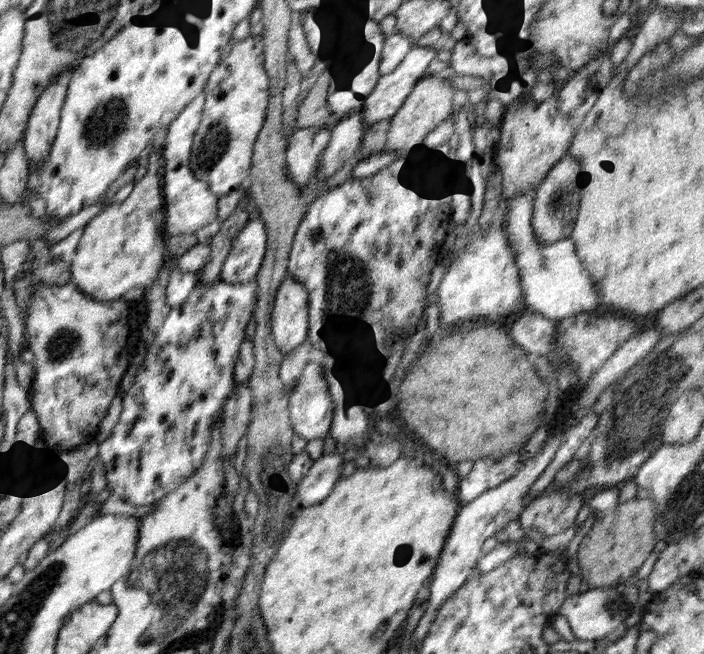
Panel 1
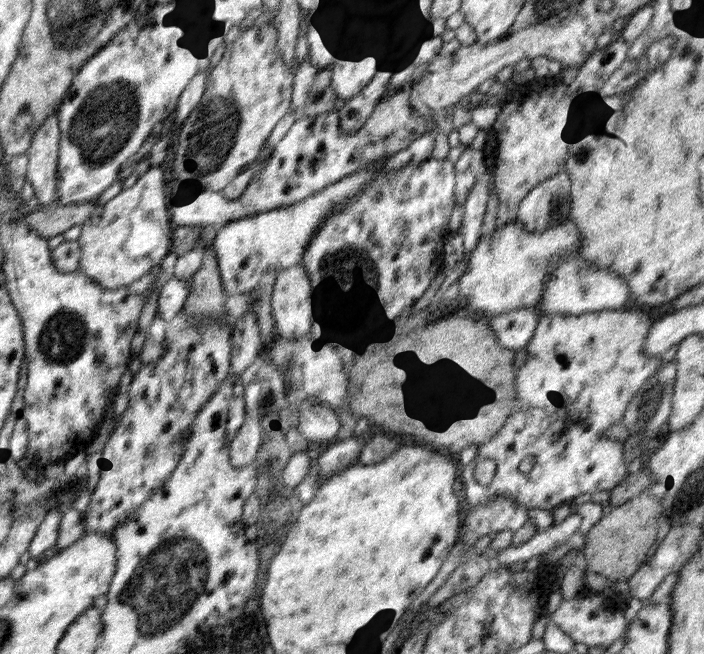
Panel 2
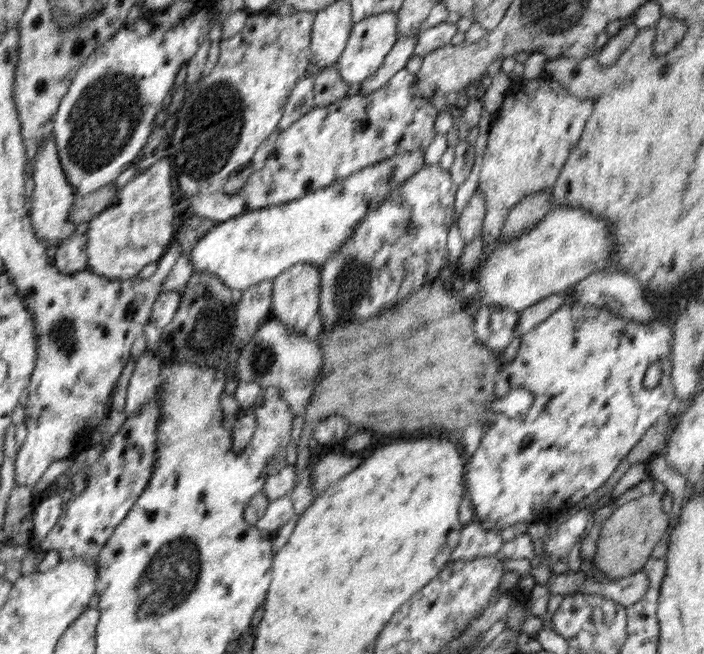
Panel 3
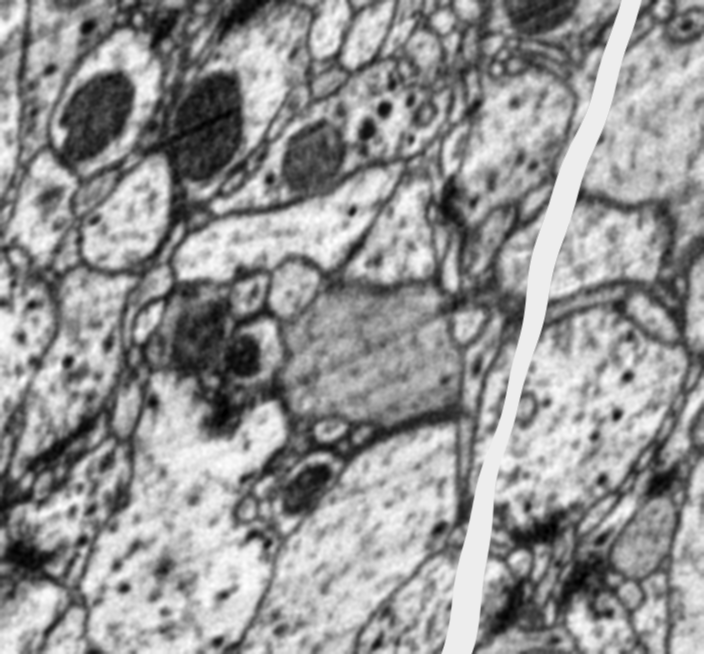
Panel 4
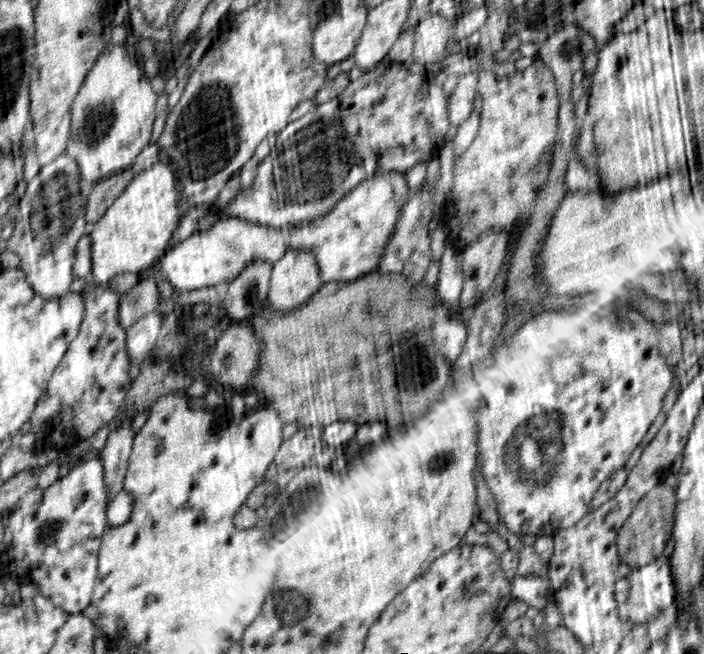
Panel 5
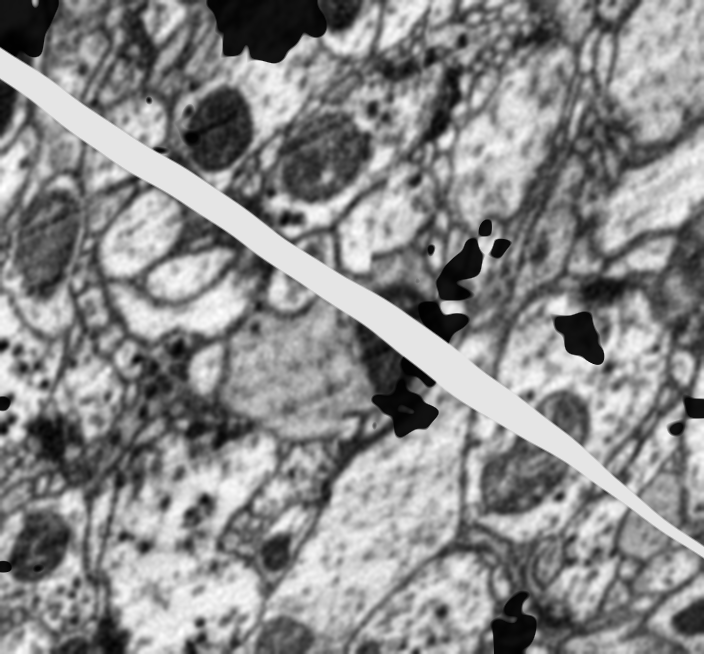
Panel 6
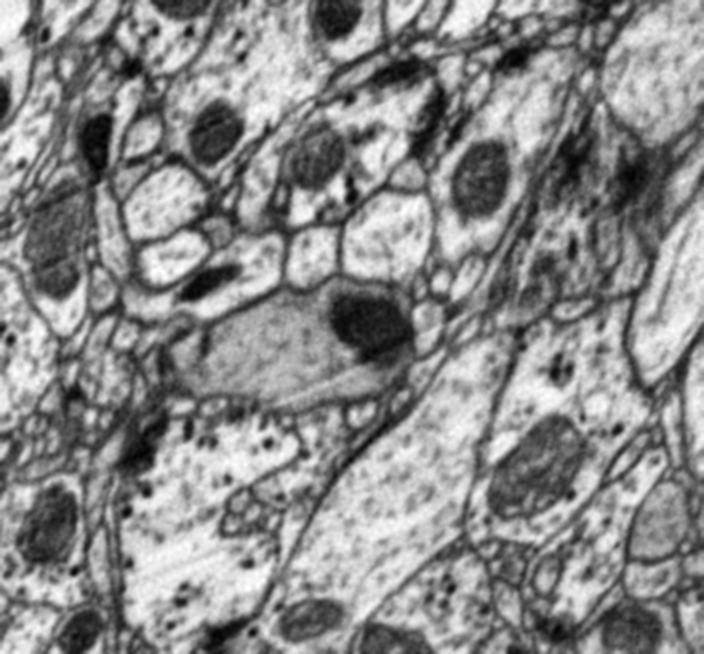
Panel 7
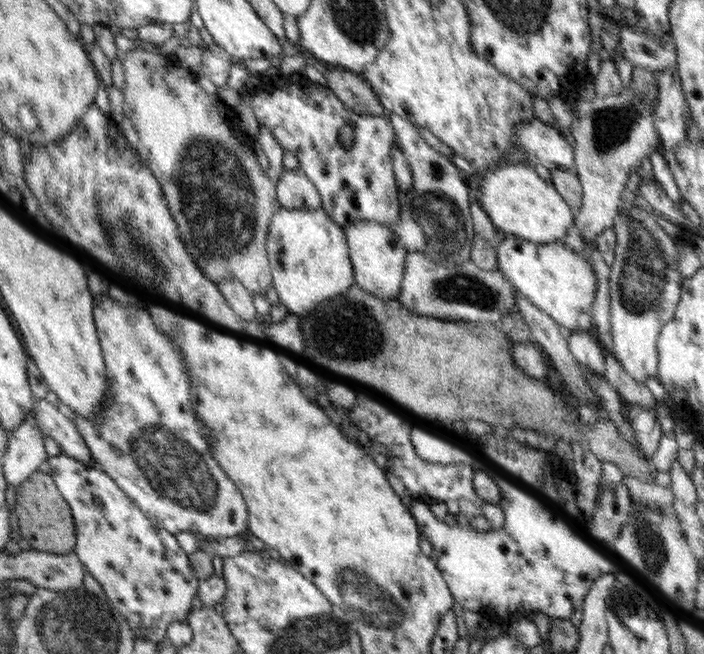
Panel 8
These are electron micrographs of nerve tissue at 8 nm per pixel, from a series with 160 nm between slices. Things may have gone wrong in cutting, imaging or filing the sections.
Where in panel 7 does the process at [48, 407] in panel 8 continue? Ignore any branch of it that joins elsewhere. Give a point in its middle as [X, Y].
[632, 454]

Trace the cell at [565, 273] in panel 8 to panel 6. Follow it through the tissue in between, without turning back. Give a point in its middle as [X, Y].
[175, 281]

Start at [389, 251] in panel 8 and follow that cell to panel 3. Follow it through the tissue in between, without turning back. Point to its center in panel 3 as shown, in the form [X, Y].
[296, 295]

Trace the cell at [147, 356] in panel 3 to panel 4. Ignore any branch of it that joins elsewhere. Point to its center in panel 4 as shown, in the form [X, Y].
[129, 401]

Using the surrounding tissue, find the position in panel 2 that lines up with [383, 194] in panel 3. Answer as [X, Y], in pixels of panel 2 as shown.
[383, 194]

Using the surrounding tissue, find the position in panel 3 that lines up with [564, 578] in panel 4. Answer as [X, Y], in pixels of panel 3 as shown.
[552, 575]

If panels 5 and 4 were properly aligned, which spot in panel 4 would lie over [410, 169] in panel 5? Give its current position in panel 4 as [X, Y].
[403, 161]

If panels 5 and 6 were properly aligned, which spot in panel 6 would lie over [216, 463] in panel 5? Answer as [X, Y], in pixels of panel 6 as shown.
[210, 481]

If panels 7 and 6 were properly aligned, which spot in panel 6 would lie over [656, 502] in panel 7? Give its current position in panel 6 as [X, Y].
[661, 488]

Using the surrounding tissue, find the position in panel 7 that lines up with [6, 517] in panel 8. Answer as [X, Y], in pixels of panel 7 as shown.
[700, 522]

